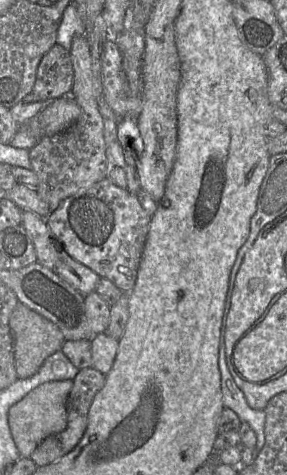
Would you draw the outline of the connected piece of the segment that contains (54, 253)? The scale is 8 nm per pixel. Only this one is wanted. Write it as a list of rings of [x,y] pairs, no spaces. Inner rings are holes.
[[[23,210],[21,225],[31,237],[38,263],[53,271],[82,295],[95,292],[101,277],[65,251],[51,233],[46,219]]]

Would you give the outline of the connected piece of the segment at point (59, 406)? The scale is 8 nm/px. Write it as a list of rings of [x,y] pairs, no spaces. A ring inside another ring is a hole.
[[[74,380],[51,381],[36,387],[9,408],[8,424],[22,457],[30,458],[48,436],[62,432],[67,426],[67,400]]]

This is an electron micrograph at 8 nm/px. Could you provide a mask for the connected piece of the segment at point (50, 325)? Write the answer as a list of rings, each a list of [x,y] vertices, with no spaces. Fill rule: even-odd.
[[[17,302],[10,316],[9,326],[13,337],[15,367],[20,379],[33,376],[50,355],[61,350],[66,341],[53,322],[20,302]]]

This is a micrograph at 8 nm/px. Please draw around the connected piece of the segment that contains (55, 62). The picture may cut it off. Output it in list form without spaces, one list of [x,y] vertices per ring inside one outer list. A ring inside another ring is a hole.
[[[54,44],[41,60],[32,93],[45,101],[53,101],[71,93],[74,70],[70,51]]]

